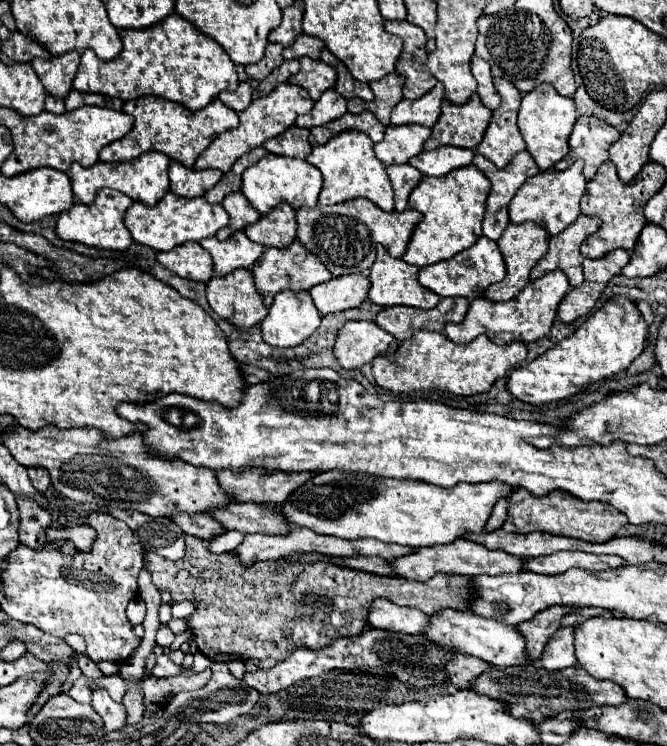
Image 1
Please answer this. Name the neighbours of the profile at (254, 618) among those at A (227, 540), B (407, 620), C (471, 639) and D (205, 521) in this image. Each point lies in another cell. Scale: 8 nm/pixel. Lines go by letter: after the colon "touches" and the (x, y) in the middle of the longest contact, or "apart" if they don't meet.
A: touches (217, 552)
B: touches (393, 603)
C: touches (448, 607)
D: touches (197, 537)

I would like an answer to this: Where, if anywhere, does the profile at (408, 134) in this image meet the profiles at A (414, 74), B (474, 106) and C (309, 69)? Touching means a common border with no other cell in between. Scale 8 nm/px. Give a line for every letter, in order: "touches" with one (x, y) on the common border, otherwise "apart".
A: apart
B: touches (427, 139)
C: apart

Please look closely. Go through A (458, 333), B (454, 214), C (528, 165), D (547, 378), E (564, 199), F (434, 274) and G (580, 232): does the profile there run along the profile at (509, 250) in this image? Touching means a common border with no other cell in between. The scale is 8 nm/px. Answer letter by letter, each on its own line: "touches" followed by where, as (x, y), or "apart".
A: touches (507, 300)
B: apart
C: touches (503, 232)
D: apart
E: touches (535, 223)
F: touches (505, 268)
G: touches (540, 259)

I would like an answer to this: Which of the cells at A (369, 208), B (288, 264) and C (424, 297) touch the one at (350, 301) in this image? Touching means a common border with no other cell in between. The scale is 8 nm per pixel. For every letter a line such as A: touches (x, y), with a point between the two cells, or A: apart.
A: touches (351, 273)
B: touches (320, 283)
C: touches (369, 286)

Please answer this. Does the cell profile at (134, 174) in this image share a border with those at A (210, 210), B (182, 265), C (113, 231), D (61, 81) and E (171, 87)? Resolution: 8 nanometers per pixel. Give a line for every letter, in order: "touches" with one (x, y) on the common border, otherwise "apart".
A: touches (150, 205)
B: apart
C: touches (101, 189)
D: apart
E: apart

